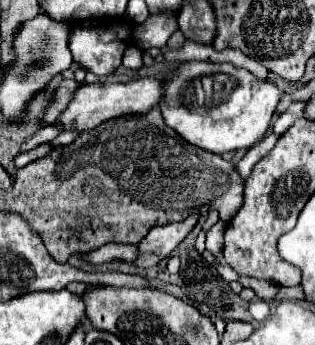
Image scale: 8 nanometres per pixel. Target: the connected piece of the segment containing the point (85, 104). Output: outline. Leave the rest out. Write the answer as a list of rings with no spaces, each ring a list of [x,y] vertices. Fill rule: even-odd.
[[[140,78],[134,82],[98,82],[98,84],[82,84],[74,96],[74,100],[68,104],[68,110],[62,112],[58,122],[64,124],[64,130],[90,130],[102,124],[104,120],[124,116],[124,114],[140,114],[150,112],[154,106],[162,100],[162,84],[154,78]]]

